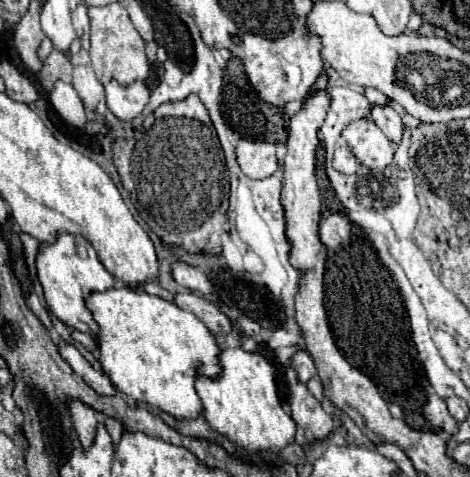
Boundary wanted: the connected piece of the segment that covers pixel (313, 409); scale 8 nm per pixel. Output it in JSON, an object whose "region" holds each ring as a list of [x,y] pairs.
{"region":[[[290,363],[284,367],[284,379],[290,389],[290,415],[298,427],[296,441],[302,447],[312,447],[318,439],[326,437],[334,429],[334,421],[326,415],[320,401],[308,391],[308,387],[298,381],[298,375]]]}

